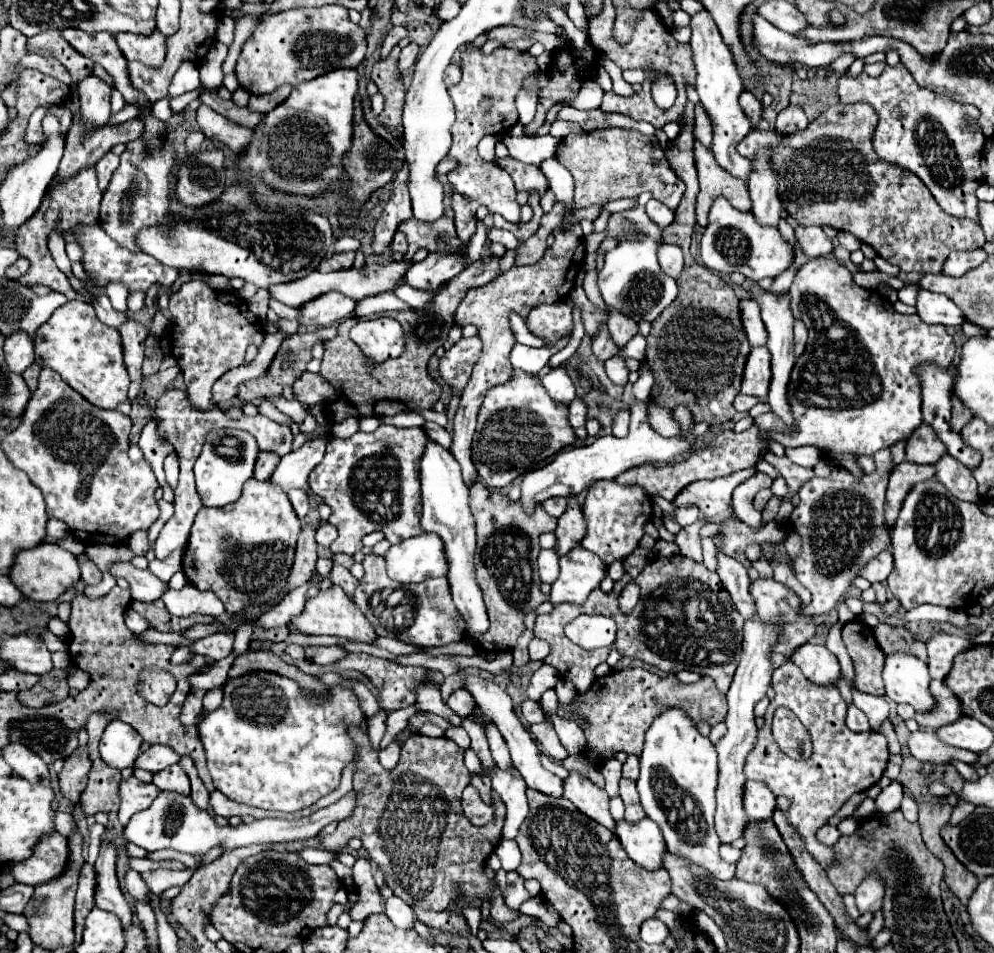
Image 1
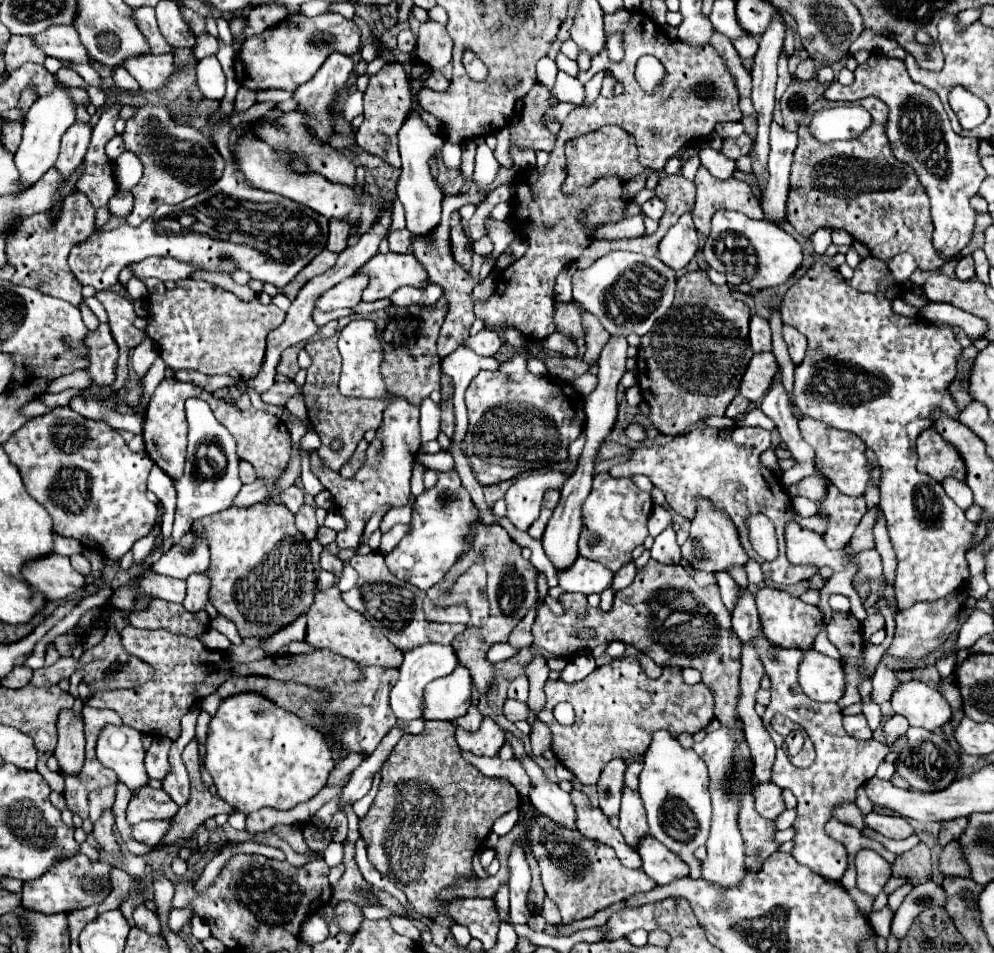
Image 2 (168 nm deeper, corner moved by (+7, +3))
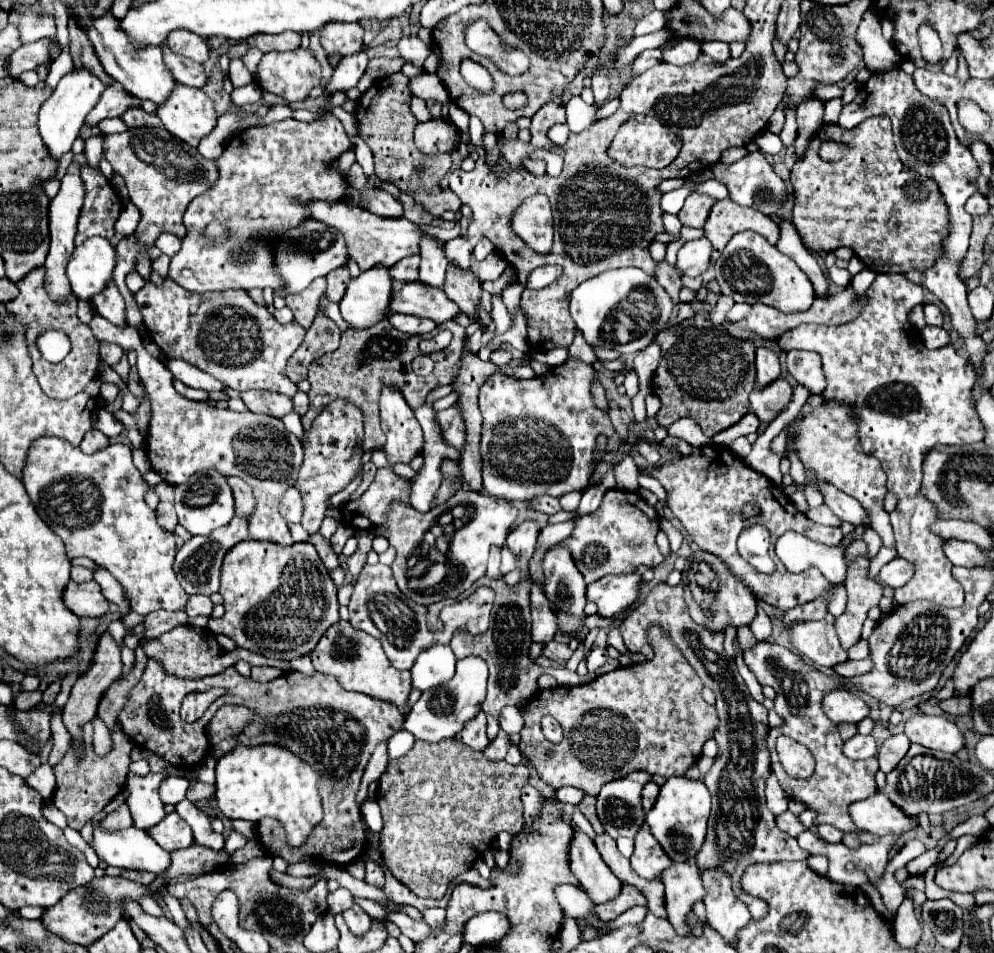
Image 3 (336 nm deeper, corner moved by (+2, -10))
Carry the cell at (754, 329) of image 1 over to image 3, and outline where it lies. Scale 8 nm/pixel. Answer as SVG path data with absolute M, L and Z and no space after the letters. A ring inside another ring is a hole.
M757 349L757 359L755 359L755 367L757 367L757 383L755 389L763 389L765 385L769 385L771 381L775 381L779 377L779 357L771 351L771 349Z

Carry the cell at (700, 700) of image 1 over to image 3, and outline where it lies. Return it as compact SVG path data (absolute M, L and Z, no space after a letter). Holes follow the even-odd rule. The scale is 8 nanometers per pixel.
M651 625L647 641L655 651L651 661L599 675L587 685L543 689L527 701L519 749L553 789L573 785L597 797L605 783L631 771L681 777L697 763L703 743L713 737L719 725L715 707L703 701L699 675L659 625ZM543 715L555 717L563 727L561 743L551 743L543 737Z

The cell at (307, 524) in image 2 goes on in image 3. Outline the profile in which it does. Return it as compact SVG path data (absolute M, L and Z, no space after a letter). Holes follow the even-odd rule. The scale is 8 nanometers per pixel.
M331 401L323 407L319 417L311 423L311 429L301 437L305 457L299 469L299 479L295 487L303 497L303 521L301 525L307 529L309 535L317 533L325 511L329 507L329 497L345 489L361 469L361 455L363 455L363 411L351 401Z

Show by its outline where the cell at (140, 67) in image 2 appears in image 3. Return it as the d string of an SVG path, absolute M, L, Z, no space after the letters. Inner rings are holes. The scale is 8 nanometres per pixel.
M177 83L165 105L159 107L159 119L165 129L191 147L217 127L217 113L213 101L201 91Z

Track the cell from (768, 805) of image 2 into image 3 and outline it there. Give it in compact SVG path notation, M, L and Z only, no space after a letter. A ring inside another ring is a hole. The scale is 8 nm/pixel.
M791 811L781 813L781 815L777 817L777 825L779 825L779 829L781 829L781 831L789 833L791 837L799 837L799 835L807 829L807 827L799 821L799 817L795 817Z

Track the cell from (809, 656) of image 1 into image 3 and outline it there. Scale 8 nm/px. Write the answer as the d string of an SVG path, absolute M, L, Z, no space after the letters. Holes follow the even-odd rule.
M845 689L827 693L823 699L823 711L835 725L841 723L859 725L865 717L869 717L869 705L861 697Z

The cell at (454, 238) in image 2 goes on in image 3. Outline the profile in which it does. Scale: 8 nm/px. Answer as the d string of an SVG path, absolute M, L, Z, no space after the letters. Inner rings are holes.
M451 265L447 269L447 279L443 285L443 291L447 293L447 297L451 301L455 301L459 305L459 309L469 315L473 321L477 321L483 329L481 319L477 317L477 305L479 305L479 297L481 297L481 281L475 277L475 273L463 271L455 265Z

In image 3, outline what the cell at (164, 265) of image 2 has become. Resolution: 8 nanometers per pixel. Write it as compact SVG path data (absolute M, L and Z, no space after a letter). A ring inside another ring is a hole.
M323 113L321 121L303 123L297 119L285 119L279 123L271 123L267 127L253 127L237 133L221 157L215 159L215 167L219 169L219 181L207 189L207 193L199 195L185 211L185 227L187 237L179 253L171 257L169 277L177 281L181 287L191 289L191 293L207 293L207 291L223 291L223 289L253 289L253 287L271 287L273 291L283 289L283 281L279 281L279 273L275 271L273 261L273 245L287 237L287 233L303 221L311 219L307 205L311 201L337 203L345 199L347 181L335 167L341 153L349 149L347 133L341 121L333 113ZM211 221L219 221L227 231L229 241L211 243L205 237L205 229Z

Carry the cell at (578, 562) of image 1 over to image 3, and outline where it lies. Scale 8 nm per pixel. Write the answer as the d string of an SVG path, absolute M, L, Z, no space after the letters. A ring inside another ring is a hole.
M639 573L607 575L587 587L587 599L597 603L603 617L615 617L639 599L641 583Z

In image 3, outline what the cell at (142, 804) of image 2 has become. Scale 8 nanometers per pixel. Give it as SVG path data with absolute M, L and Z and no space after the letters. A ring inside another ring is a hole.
M169 813L159 825L155 825L149 831L149 835L169 853L177 849L185 849L195 843L191 827L177 813Z

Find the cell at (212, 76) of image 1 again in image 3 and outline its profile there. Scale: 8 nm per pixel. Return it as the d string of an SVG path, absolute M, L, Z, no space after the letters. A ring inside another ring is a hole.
M249 83L249 85L241 87L241 89L235 89L235 91L231 93L231 101L233 101L233 105L237 105L237 107L257 103L259 99L261 99L261 91L259 91L259 87L253 85L253 83Z

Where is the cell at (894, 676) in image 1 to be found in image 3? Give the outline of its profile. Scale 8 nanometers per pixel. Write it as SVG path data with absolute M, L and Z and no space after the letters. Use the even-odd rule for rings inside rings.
M915 713L905 723L905 735L911 739L911 743L919 743L927 749L937 749L943 753L959 753L965 747L963 733L945 717Z

